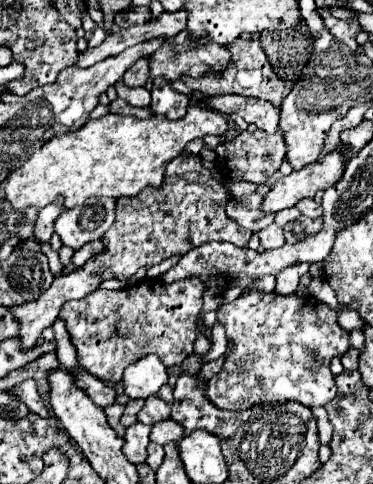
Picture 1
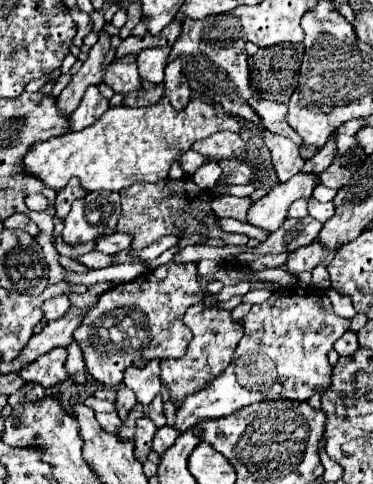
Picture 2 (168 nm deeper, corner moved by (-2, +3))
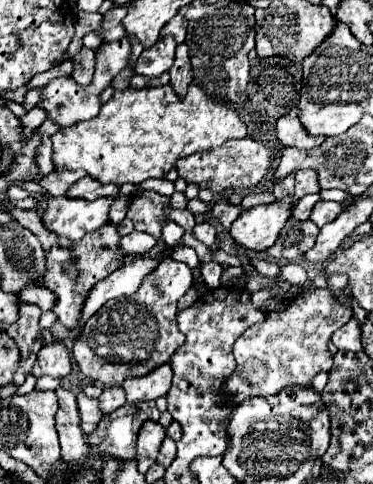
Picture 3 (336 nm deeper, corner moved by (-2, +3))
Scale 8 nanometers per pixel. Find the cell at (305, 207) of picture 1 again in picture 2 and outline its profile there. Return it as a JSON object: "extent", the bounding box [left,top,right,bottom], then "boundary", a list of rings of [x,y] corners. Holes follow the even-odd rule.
{"extent":[308,197,334,223],"boundary":[[[310,197],[310,199],[308,199],[308,213],[310,213],[314,219],[326,223],[326,221],[334,215],[334,205],[332,205],[332,201],[320,203],[320,201],[316,201],[314,197]]]}

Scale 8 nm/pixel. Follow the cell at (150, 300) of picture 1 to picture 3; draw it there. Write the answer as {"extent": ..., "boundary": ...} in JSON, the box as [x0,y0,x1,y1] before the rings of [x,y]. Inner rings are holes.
{"extent":[74,257,192,387],"boundary":[[[166,257],[140,289],[130,297],[110,299],[94,313],[82,335],[74,341],[74,361],[82,373],[106,387],[122,385],[128,377],[148,375],[158,365],[170,361],[174,351],[184,345],[186,337],[176,325],[176,303],[192,287],[192,269],[186,263]]]}

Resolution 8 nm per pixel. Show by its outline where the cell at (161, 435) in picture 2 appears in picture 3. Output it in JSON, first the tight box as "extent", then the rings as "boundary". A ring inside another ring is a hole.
{"extent":[158,437,176,467],"boundary":[[[166,437],[164,443],[162,443],[162,447],[160,447],[158,463],[160,463],[162,467],[170,467],[170,463],[174,461],[174,457],[176,457],[176,443],[174,443],[170,437]]]}

